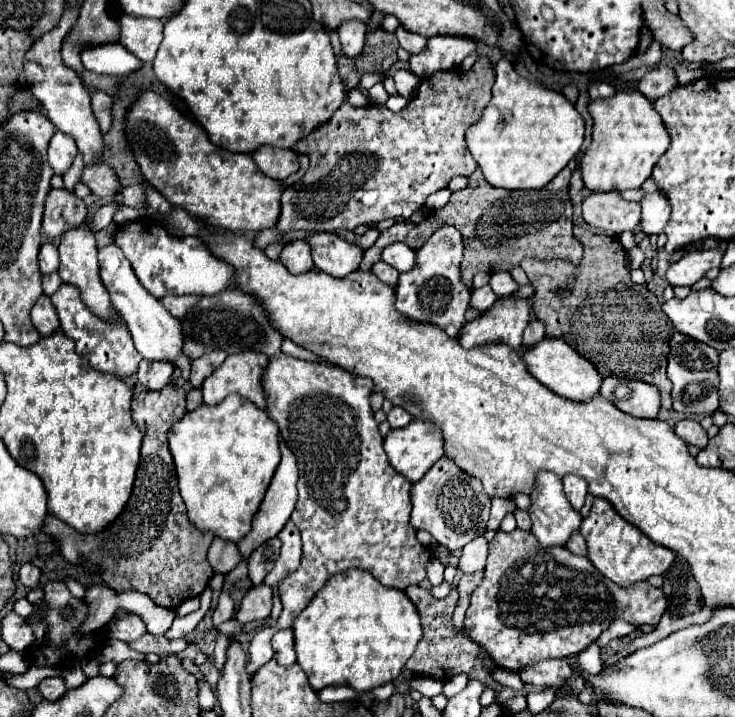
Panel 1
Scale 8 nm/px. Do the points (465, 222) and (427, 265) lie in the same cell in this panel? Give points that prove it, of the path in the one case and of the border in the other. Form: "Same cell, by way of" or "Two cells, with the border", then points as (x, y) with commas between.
Two cells, with the border (416, 249), (425, 246), (425, 243), (437, 232), (439, 227), (450, 225), (455, 226), (456, 230), (461, 232), (463, 255)

